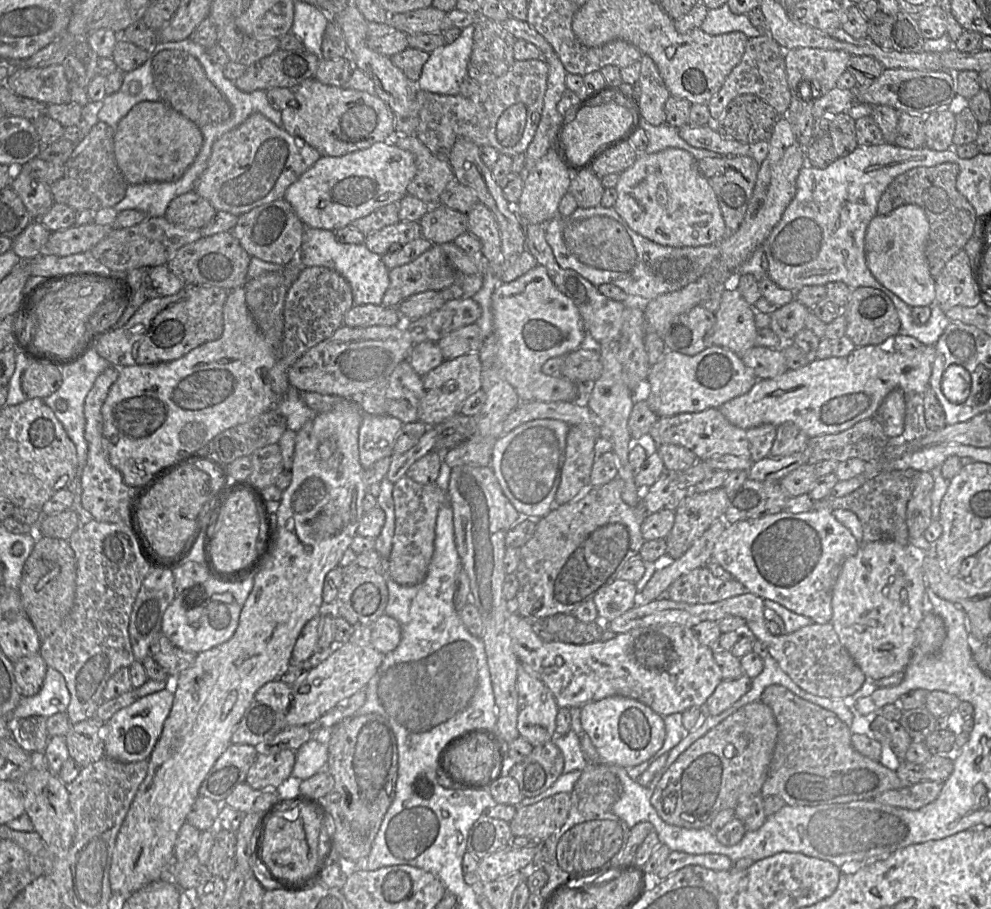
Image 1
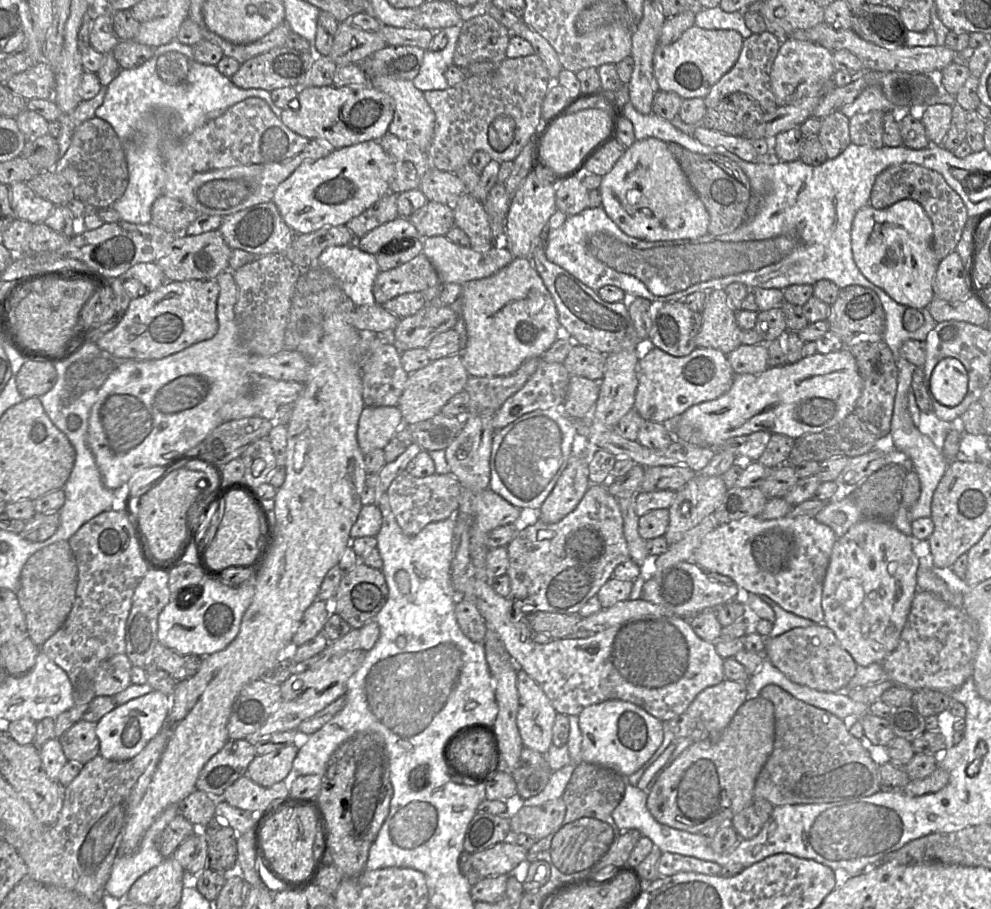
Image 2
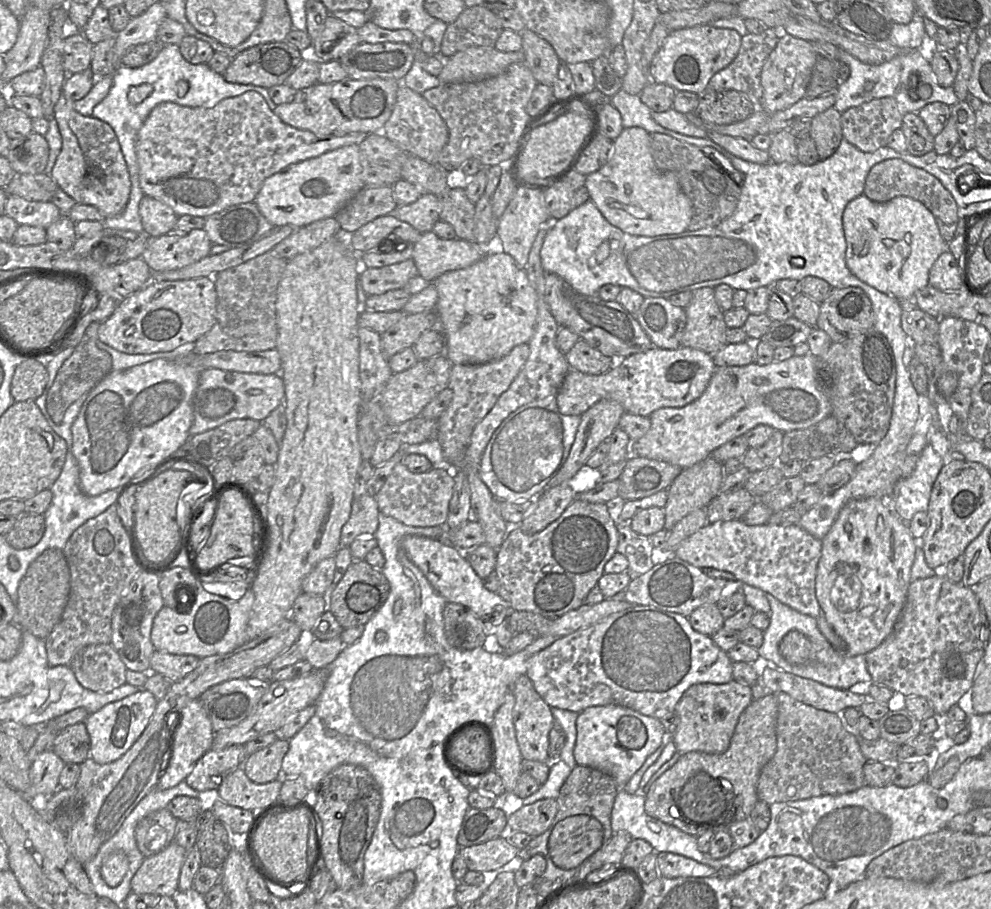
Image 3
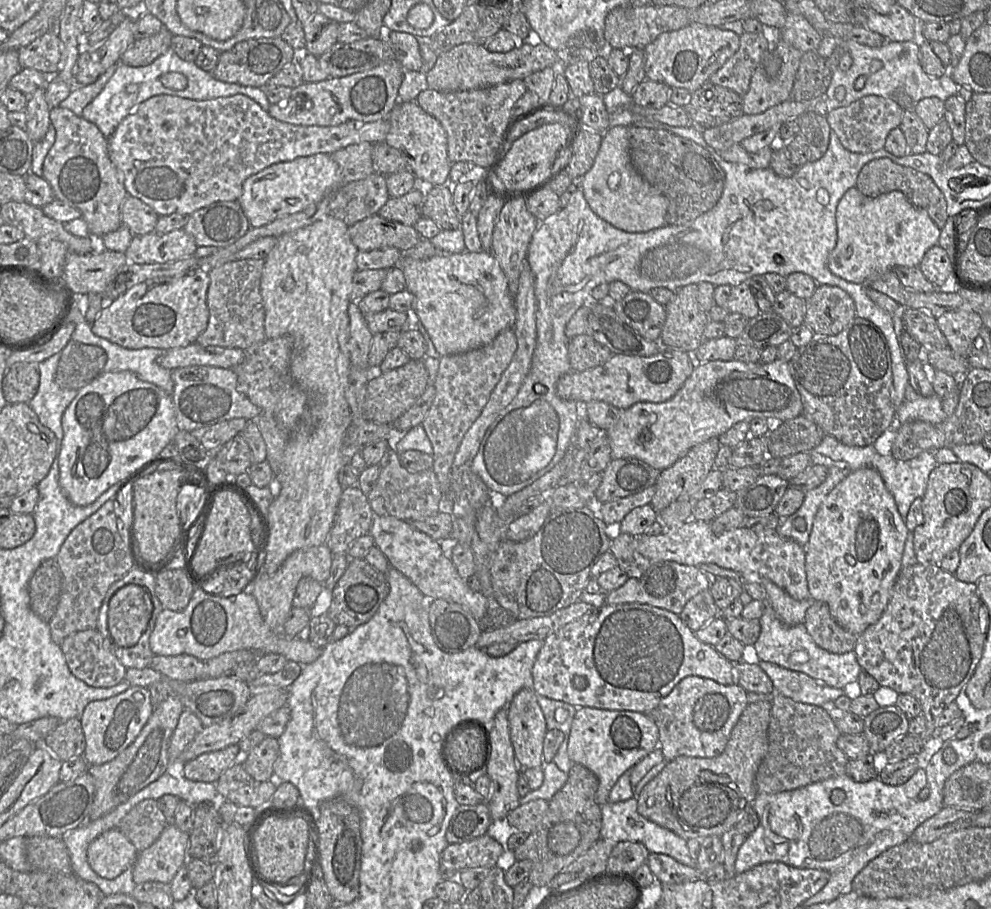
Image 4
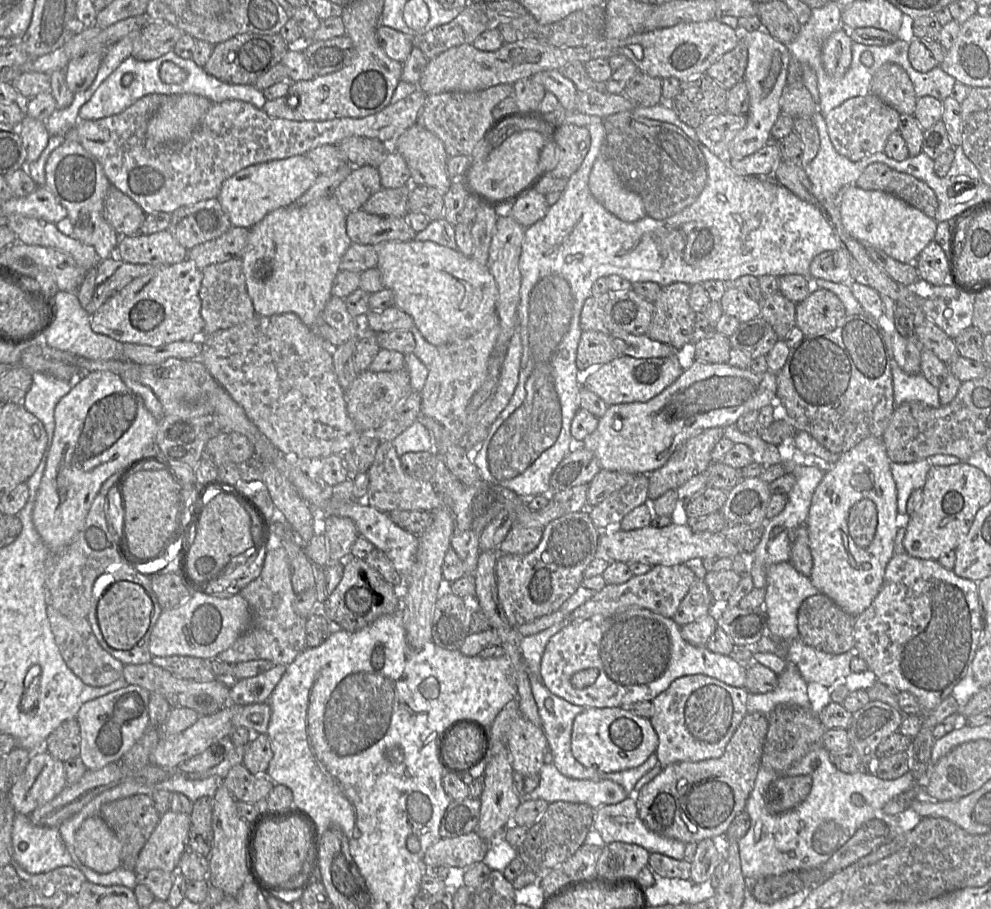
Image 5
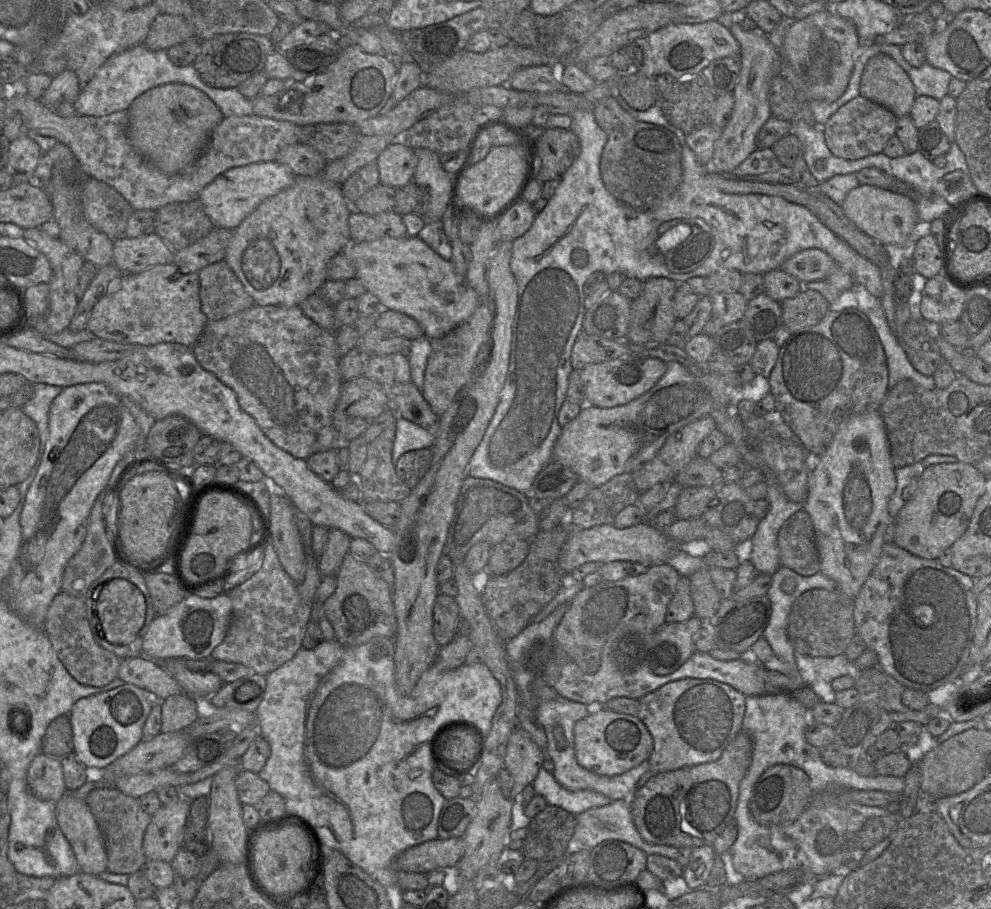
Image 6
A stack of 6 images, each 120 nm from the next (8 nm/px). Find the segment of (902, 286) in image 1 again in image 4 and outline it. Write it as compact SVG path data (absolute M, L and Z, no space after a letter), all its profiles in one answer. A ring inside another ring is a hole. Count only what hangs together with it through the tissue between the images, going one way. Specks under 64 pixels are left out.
M857 187L848 189L836 209L837 243L827 266L836 276L867 285L897 266L919 267L925 253L938 245L941 229L928 212L913 205L901 191L868 197Z

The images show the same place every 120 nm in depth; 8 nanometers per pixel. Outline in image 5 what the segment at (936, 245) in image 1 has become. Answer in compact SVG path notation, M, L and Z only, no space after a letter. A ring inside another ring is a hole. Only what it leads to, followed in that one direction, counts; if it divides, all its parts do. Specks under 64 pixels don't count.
M882 162L869 164L855 184L864 190L892 193L930 218L934 218L937 213L936 194L925 182L910 174L898 172Z

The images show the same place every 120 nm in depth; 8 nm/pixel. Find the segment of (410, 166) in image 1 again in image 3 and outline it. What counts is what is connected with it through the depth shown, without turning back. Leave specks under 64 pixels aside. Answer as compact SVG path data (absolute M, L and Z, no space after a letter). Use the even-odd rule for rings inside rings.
M352 144L291 164L271 175L263 182L254 203L274 227L292 225L301 228L324 218L335 217L365 186L359 146Z

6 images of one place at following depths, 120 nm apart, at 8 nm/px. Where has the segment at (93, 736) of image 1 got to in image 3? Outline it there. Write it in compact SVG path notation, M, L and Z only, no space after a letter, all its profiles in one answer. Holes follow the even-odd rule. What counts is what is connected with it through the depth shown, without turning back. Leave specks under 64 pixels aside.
M78 722L60 730L54 740L52 750L65 763L83 763L90 757L90 736L86 724Z

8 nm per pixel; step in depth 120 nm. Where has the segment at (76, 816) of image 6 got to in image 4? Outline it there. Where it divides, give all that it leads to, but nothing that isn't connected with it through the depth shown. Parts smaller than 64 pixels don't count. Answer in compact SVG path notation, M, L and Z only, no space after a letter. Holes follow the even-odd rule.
M118 828L96 837L87 849L90 867L105 879L114 879L132 867L138 854L134 845Z

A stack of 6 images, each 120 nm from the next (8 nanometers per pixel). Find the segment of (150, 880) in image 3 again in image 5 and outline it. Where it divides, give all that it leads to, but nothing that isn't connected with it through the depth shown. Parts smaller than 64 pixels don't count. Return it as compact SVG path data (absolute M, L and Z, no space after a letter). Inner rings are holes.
M171 810L162 814L138 855L135 873L149 870L177 873L181 856L187 850L189 829L190 815Z

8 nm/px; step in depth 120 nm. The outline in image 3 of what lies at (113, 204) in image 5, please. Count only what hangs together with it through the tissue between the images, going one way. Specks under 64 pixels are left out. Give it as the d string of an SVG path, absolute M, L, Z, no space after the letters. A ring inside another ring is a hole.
M144 196L139 204L143 232L147 236L159 237L174 231L178 215L162 201Z

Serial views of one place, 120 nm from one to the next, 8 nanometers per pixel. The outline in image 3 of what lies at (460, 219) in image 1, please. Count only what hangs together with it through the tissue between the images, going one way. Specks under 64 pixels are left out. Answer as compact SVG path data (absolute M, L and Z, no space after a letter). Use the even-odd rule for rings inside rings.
M422 194L411 204L397 206L391 215L410 224L420 233L426 233L431 232L435 223L440 220L441 211L441 197Z

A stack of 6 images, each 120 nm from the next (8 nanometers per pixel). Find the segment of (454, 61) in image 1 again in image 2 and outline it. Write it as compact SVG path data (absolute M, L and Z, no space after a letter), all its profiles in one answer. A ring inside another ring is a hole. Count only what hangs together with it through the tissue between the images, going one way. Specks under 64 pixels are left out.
M461 24L442 29L448 43L440 51L426 50L418 75L412 80L414 86L419 90L445 90L449 86L446 78L446 70L454 65L453 56L461 31Z

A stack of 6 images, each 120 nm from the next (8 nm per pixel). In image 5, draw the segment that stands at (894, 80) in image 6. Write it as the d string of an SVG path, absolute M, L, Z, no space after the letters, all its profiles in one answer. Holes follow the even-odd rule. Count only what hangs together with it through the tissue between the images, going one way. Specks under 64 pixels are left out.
M883 64L873 75L870 94L880 98L899 114L913 115L917 96L907 72L898 64Z

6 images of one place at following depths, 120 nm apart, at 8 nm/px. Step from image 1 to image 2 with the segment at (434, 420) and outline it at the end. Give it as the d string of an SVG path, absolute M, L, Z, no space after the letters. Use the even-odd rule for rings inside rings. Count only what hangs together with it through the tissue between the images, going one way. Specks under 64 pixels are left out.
M461 354L432 360L423 368L409 373L397 405L403 424L417 423L438 414L452 396L464 390L468 377L469 374L463 365Z

